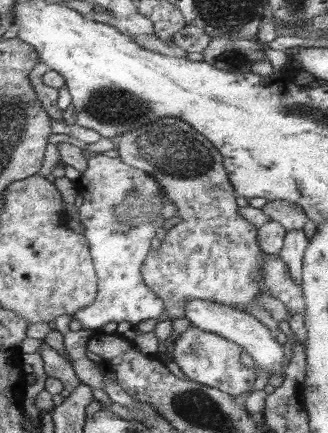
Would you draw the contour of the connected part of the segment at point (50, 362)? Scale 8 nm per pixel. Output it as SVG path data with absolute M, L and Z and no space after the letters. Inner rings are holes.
M46 342L41 345L39 354L44 358L44 369L47 376L58 378L63 382L65 390L72 393L82 382L74 369L71 359L61 356Z

